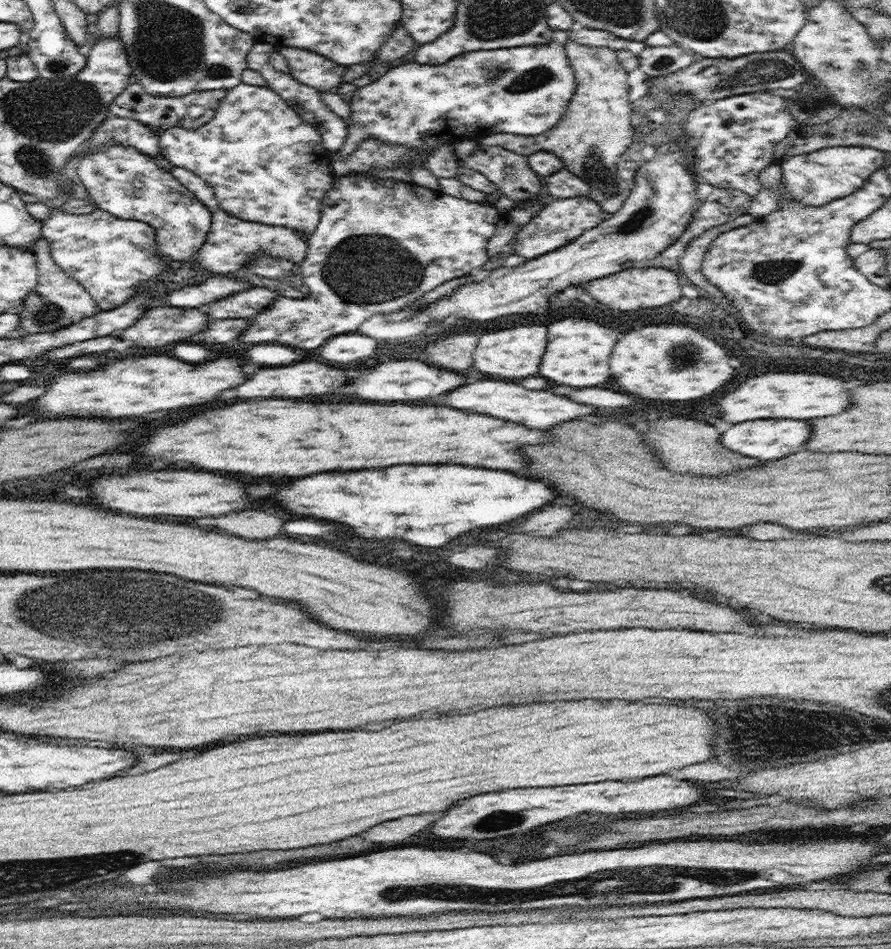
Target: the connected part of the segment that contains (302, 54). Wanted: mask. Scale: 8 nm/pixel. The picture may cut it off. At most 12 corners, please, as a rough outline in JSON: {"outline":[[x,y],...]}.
{"outline":[[280,47],[290,75],[320,92],[343,82],[346,67],[327,56]]}

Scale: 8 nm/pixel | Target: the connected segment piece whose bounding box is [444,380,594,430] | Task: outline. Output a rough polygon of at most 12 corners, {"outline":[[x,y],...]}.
{"outline":[[502,380],[462,384],[444,396],[458,410],[528,428],[590,414],[544,390]]}

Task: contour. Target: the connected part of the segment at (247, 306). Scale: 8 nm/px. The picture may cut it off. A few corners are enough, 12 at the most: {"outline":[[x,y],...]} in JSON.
{"outline":[[250,287],[208,306],[210,320],[250,318],[278,292]]}

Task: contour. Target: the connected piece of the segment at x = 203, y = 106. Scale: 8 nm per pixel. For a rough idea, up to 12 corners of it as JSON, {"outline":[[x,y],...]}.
{"outline":[[128,84],[109,108],[159,135],[212,120],[228,90],[160,97]]}

